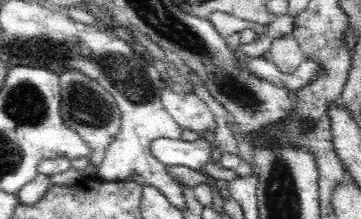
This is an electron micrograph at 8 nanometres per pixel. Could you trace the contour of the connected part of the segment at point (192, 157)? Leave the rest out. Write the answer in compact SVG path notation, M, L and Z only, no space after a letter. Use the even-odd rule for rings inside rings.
M158 138L149 146L149 152L165 166L188 166L188 168L200 170L211 160L213 145L221 152L217 142L211 144L201 138L192 142Z

